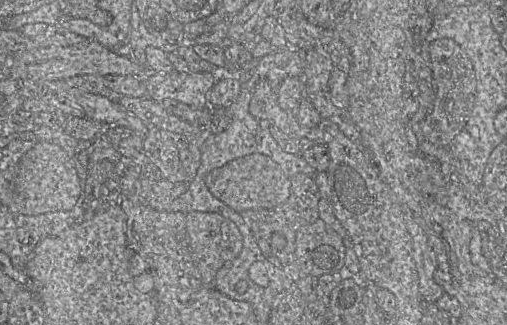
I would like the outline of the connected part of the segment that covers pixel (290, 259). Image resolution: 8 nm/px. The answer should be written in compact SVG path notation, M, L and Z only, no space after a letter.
M298 173L290 179L290 195L283 204L272 209L246 210L240 212L240 215L251 229L263 256L291 276L293 283L306 298L315 290L315 278L305 273L298 264L295 255L296 235L300 228L318 220L321 196L314 178Z

